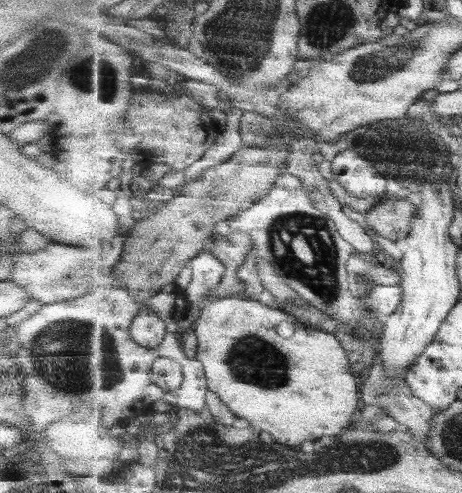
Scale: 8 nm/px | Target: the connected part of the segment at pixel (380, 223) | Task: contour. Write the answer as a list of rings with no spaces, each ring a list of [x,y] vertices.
[[[385,199],[369,209],[365,214],[365,221],[379,237],[397,242],[410,235],[416,216],[418,206],[414,199]]]

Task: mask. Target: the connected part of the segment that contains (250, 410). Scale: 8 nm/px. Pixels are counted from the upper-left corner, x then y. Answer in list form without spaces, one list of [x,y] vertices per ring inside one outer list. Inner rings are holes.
[[[244,293],[227,298],[210,298],[203,304],[200,314],[199,321],[193,327],[198,338],[195,359],[203,365],[208,390],[215,392],[233,414],[247,420],[252,428],[267,432],[282,445],[299,446],[303,442],[313,443],[321,436],[338,437],[353,424],[353,416],[359,408],[359,384],[351,374],[348,352],[335,335],[309,328],[283,310],[273,310],[258,300],[249,300]],[[273,348],[281,354],[281,360],[275,362],[281,364],[281,368],[275,368],[275,372]]]

